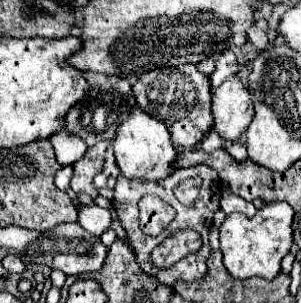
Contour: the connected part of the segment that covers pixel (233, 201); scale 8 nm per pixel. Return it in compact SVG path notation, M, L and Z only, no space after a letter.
M229 189L223 191L223 195L221 195L221 209L223 209L227 215L239 211L239 213L245 213L245 215L253 217L253 215L257 213L257 209L253 207L253 203L249 203L249 201L237 197L237 195L233 195Z

